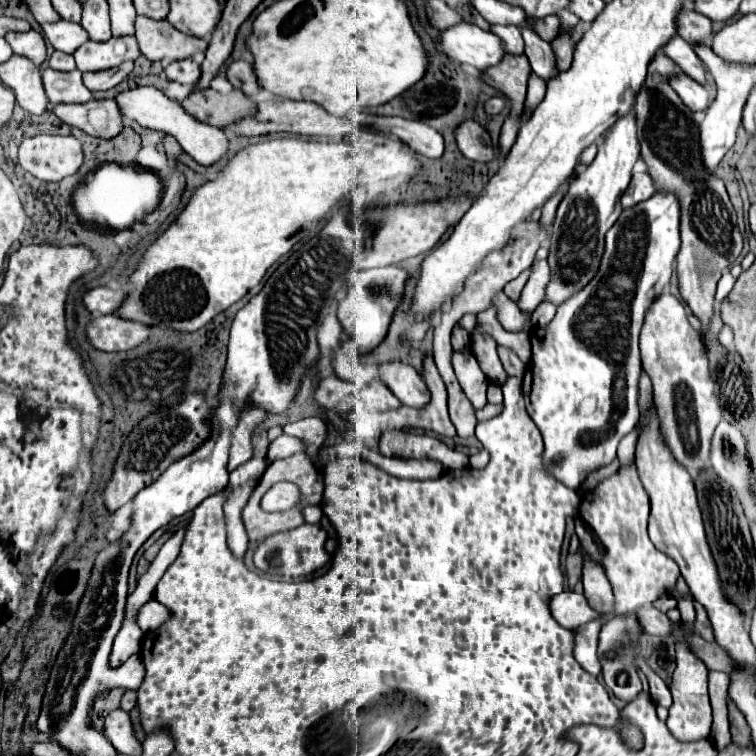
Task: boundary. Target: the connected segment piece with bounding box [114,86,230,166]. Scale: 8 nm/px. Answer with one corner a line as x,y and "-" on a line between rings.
142,86
142,88
120,92
120,94
116,94
114,100
116,100
116,104
118,104
118,108
120,108
124,118
136,120
144,128
160,130
160,132
166,132
166,134
174,136
180,142
180,146
184,148
184,152
190,154
198,164
204,164
204,166
216,164
220,158
226,156
226,152
230,148
230,142
228,142
228,138
226,138
222,128
214,128
214,126
210,126
206,122
196,120
180,104
168,100
166,94
160,92
154,86

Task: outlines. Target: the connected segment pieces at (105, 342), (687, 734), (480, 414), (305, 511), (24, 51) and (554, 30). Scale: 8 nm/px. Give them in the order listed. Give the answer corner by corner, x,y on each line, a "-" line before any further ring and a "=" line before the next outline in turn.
116,314
112,316
98,316
88,326
88,338
92,346
108,352
118,350
130,350
142,344
150,334
152,326
120,318
=
684,642
676,644
676,670
672,674
670,692
674,698
674,704
670,706
670,716
666,720
670,732
674,732
674,736
680,740
708,738
712,726
712,708
708,698
708,668
688,650
=
487,404
483,409
477,410
475,412
477,421
485,421
489,420
496,415
500,414
500,412
503,410
503,404
499,405
492,405
492,404
=
318,504
304,506
304,508
302,508
302,516
304,516
304,520
306,520
308,524
314,524
314,522
318,522
318,520
322,518
322,508
320,508
=
36,30
8,32
4,38
12,46
14,54
26,56
36,66
40,66
44,62
44,58
46,58
46,42
44,42
44,36
40,32
36,32
=
552,14
552,16
546,16
544,20
538,20
536,22
536,28
538,28
538,32
540,32
540,36
544,38
544,40
548,40
548,42
552,42
552,40
556,40
558,38
558,34
560,34
560,20
556,18
556,14

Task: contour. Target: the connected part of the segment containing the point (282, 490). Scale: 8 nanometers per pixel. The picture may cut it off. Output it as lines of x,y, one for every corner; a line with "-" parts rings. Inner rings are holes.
276,483
262,497
262,510
266,512
284,512
302,502
302,494
296,486
285,487
283,483

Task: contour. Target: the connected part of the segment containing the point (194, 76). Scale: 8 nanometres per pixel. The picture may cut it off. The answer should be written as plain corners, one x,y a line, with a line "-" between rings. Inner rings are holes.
186,58
186,60
178,60
178,62
170,62
166,66
166,76
168,80
176,80
180,84
188,84
188,86
194,86
200,78
200,66
192,60
192,58

